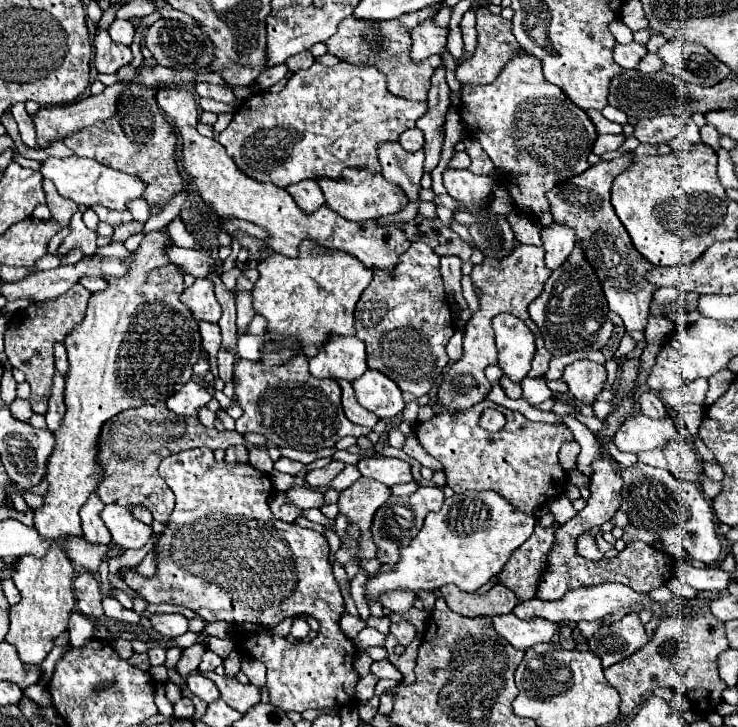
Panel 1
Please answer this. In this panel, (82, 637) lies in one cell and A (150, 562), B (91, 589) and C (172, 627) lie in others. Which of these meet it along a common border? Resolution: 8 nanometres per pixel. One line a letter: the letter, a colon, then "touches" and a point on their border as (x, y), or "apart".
A: apart
B: touches (82, 613)
C: apart

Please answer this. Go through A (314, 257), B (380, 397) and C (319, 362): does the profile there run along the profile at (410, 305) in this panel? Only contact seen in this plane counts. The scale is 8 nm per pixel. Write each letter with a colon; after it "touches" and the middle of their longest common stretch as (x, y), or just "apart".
A: touches (356, 303)
B: touches (387, 377)
C: touches (365, 349)

